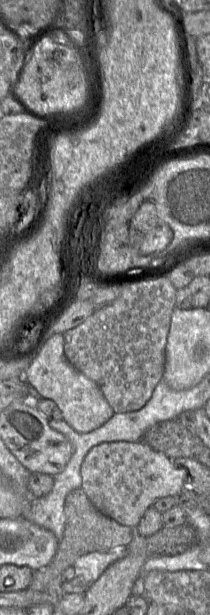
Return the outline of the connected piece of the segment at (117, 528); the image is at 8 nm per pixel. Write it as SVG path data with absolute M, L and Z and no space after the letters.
M83 489L69 492L64 501L64 531L52 560L45 566L33 571L30 590L45 591L49 583L59 577L74 561L82 555L92 552L106 552L116 547L127 547L133 539L135 529L120 525L115 520L98 511L89 501Z

